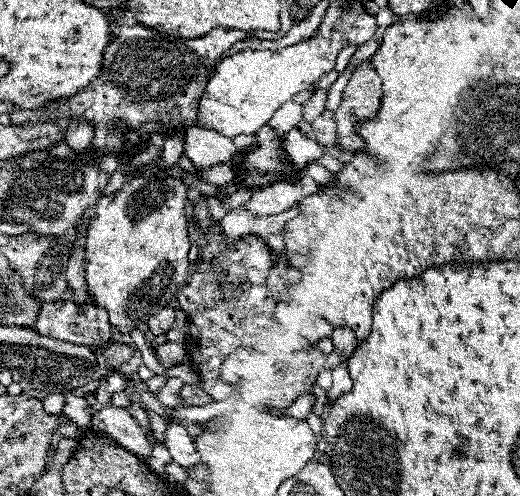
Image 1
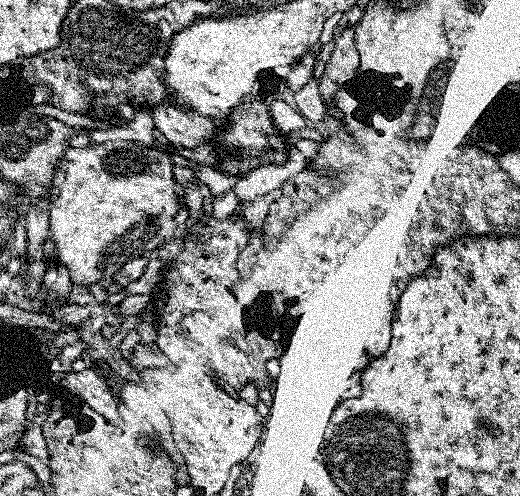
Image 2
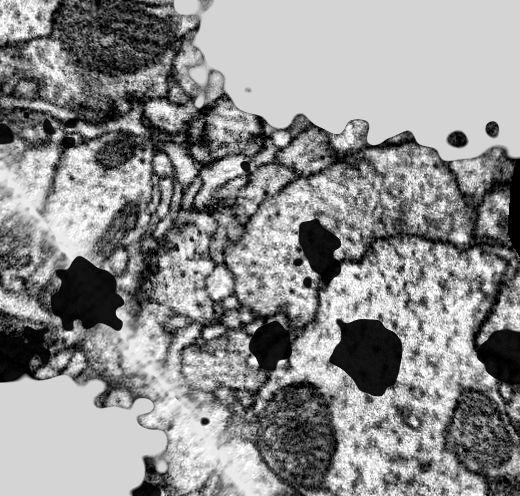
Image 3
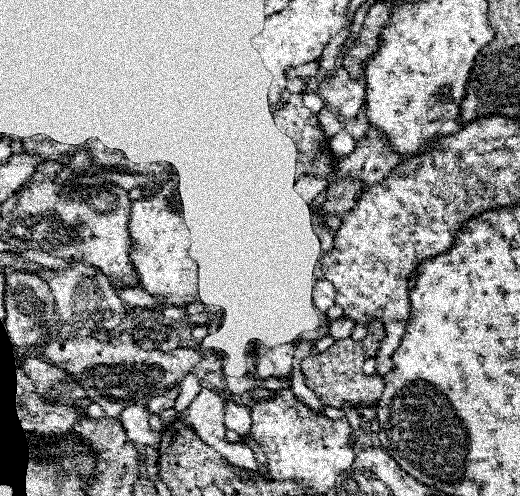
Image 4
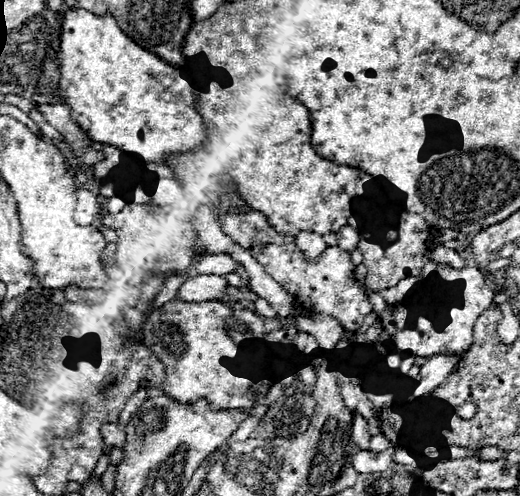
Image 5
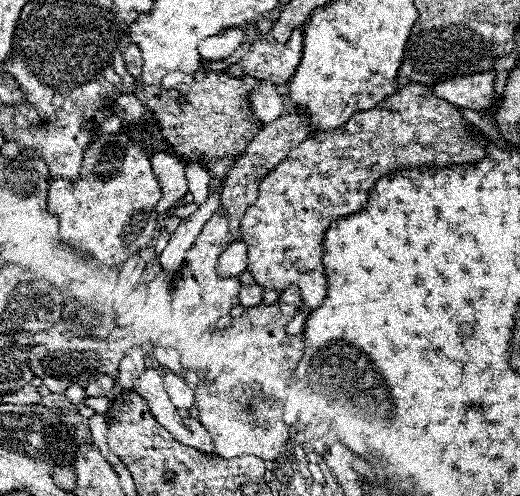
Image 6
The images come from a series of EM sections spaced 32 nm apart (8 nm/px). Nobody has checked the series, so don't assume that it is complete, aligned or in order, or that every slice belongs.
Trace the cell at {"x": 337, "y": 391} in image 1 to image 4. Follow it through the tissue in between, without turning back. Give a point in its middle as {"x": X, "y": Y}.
{"x": 411, "y": 218}

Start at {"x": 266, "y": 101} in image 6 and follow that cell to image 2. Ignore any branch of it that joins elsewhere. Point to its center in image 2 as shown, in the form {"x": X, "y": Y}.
{"x": 309, "y": 148}

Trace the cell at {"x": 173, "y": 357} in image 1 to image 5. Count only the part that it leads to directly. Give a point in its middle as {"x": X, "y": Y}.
{"x": 307, "y": 343}

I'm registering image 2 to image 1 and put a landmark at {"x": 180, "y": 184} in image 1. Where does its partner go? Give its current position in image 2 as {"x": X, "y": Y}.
{"x": 161, "y": 158}

